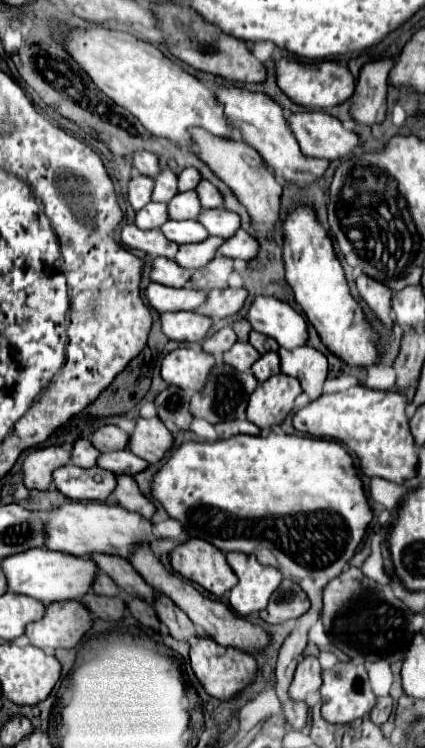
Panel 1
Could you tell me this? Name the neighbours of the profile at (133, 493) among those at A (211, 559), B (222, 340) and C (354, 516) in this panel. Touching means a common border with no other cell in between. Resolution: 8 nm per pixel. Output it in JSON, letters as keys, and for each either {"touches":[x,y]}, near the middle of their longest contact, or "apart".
{"A":"apart","B":"apart","C":{"touches":[153,501]}}

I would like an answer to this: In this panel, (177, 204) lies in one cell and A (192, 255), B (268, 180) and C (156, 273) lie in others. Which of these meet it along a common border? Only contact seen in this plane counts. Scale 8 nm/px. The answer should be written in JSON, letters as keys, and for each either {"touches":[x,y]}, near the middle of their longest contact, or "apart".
{"A":"apart","B":"apart","C":"apart"}

